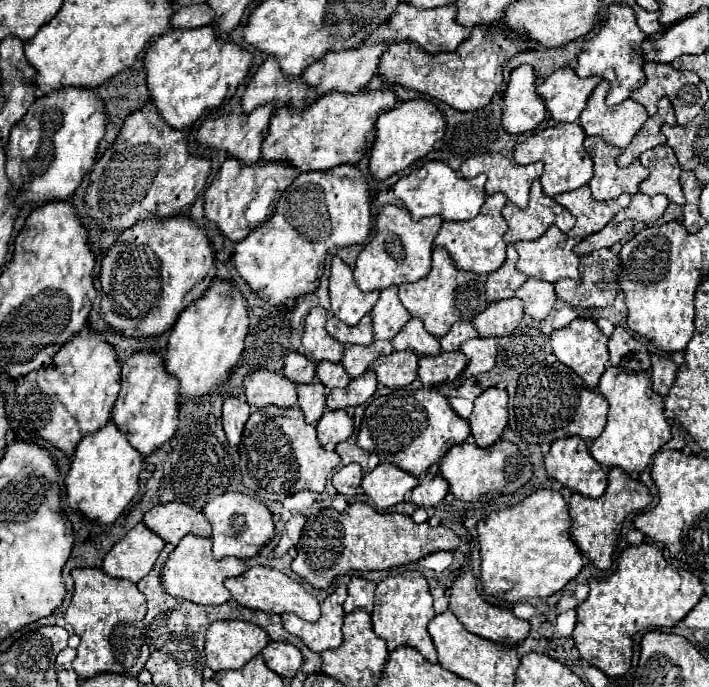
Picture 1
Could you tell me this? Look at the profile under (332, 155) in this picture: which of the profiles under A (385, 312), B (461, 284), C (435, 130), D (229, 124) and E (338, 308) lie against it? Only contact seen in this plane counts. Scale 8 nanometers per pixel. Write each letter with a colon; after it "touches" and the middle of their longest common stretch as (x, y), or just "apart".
A: apart
B: apart
C: touches (375, 125)
D: touches (267, 133)
E: apart

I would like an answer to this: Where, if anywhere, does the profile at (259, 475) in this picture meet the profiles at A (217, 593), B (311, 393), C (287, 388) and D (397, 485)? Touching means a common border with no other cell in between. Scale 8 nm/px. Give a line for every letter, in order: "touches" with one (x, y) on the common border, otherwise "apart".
A: apart
B: touches (304, 416)
C: touches (274, 405)
D: apart

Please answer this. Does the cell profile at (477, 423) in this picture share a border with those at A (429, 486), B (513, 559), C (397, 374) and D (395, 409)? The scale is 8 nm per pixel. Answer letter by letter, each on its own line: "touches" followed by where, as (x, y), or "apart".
A: apart
B: apart
C: apart
D: touches (469, 428)

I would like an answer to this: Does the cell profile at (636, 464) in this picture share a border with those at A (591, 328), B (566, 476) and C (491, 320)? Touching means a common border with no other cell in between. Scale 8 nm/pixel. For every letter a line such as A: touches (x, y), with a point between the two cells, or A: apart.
A: touches (601, 376)
B: touches (595, 458)
C: apart

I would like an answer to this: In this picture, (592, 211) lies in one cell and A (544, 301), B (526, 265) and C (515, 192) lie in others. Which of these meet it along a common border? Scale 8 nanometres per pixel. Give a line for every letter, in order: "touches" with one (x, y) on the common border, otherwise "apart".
A: apart
B: touches (573, 237)
C: apart

